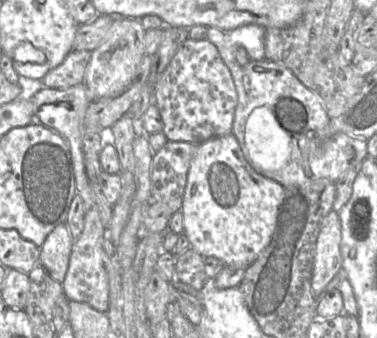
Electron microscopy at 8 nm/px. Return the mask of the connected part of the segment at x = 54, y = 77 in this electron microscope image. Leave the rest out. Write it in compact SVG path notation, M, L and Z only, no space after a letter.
M72 50L57 67L42 78L46 88L67 89L84 83L86 67L92 51Z

